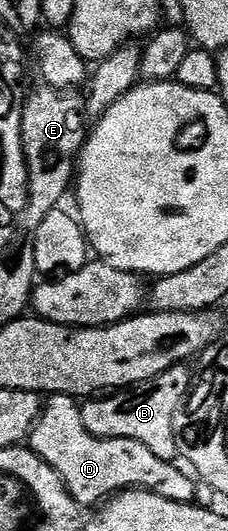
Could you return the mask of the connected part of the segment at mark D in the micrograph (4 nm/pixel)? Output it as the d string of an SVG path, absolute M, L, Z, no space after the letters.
M51 394L46 397L39 420L31 429L29 447L55 471L80 506L99 506L128 490L146 490L182 504L196 499L196 481L190 475L187 477L178 468L178 463L157 458L149 446L141 446L141 442L133 442L129 438L104 438L89 434L81 418L80 401L73 396Z

